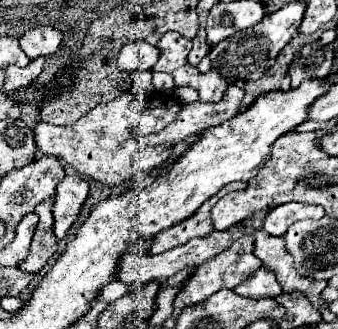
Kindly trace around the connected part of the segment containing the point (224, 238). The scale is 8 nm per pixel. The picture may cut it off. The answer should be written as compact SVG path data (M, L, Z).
M271 207L269 211L261 211L261 215L251 215L249 219L233 225L231 229L227 231L213 231L209 233L207 237L193 237L189 243L181 245L181 247L175 247L171 251L165 251L161 255L137 255L137 253L125 253L121 255L121 263L117 265L117 277L121 283L125 285L139 285L139 283L149 283L149 281L159 281L159 283L165 283L167 277L171 277L173 273L185 269L185 267L197 267L209 259L213 259L215 255L219 255L221 251L229 249L231 243L235 239L239 239L241 235L253 235L257 229L263 227L263 221L265 217L271 213Z

